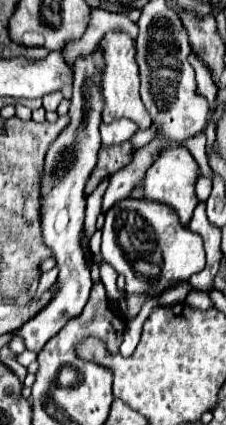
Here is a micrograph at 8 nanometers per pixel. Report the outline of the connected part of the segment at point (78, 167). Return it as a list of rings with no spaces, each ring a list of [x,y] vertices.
[[[95,49],[89,55],[83,55],[75,61],[75,77],[73,77],[73,97],[69,109],[69,125],[53,139],[45,153],[45,163],[39,177],[39,225],[45,245],[55,253],[59,277],[57,289],[53,299],[25,323],[25,347],[31,351],[41,351],[41,347],[57,333],[67,319],[79,315],[89,299],[91,291],[91,275],[85,263],[85,255],[79,247],[79,231],[85,219],[85,183],[91,171],[97,165],[97,153],[101,147],[99,125],[101,125],[101,111],[103,111],[103,95],[101,95],[101,73],[105,67],[103,51]]]

